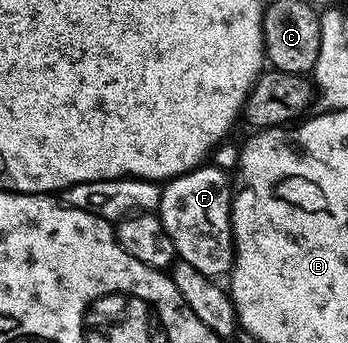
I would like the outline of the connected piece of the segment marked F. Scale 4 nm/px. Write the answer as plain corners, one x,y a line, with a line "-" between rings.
203,164
187,174
171,178
161,187
162,199
158,201
156,214
161,218
164,228
172,238
177,257
192,264
196,271
213,280
229,275
234,268
234,229
230,223
230,204
232,201
232,182
222,170

